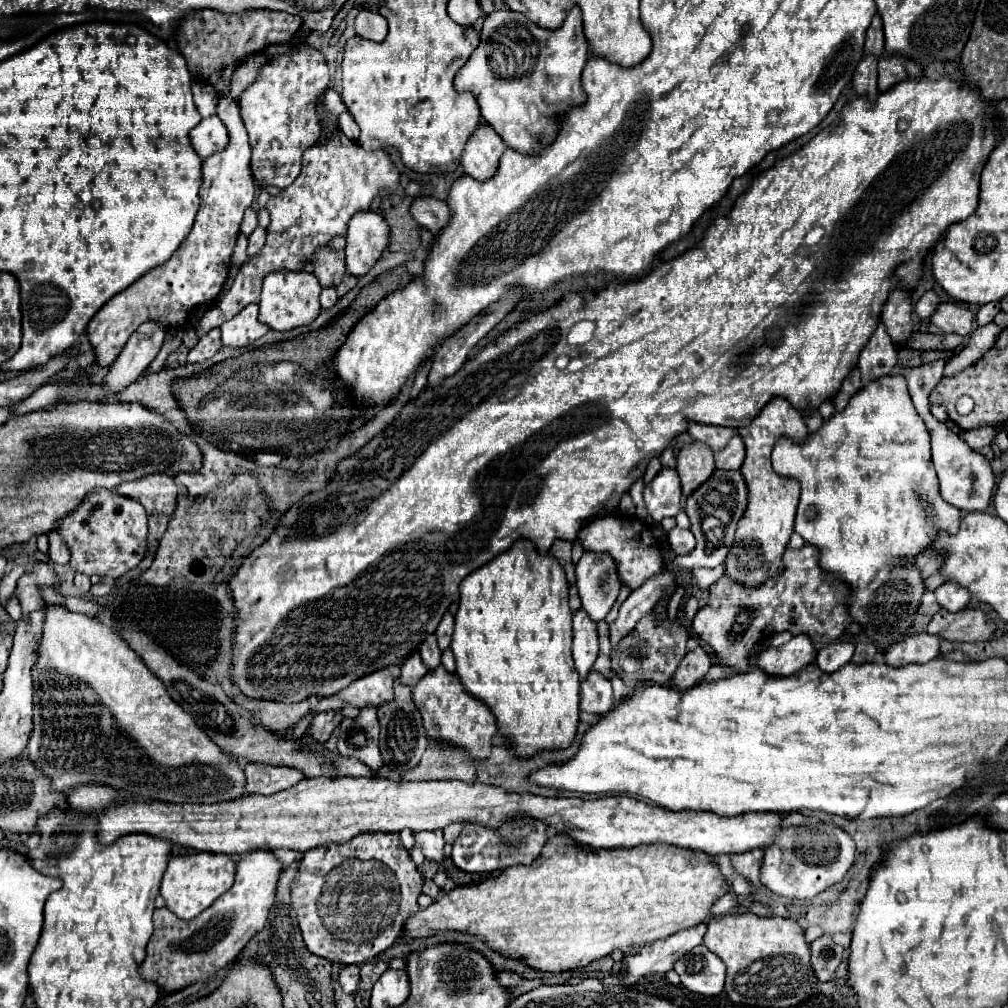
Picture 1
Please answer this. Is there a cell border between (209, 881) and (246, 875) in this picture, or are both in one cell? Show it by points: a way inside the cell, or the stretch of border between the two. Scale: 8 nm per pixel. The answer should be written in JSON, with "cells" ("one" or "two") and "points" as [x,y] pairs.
{"cells":"two","points":[[166,906],[174,915],[183,920],[190,920],[200,915],[218,897],[221,897],[232,888],[237,871],[236,859]]}

